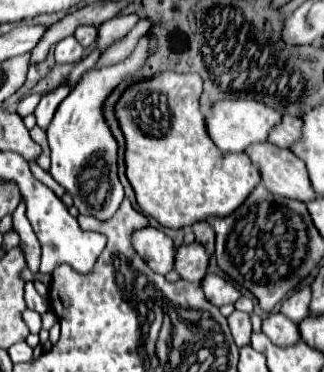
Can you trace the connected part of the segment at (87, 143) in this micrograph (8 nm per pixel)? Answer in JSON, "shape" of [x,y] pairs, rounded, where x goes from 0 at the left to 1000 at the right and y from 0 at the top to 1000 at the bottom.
{"shape":[[[441,94],[423,132],[392,164],[306,191],[269,191],[219,239],[213,261],[182,282],[145,347],[145,374],[157,390],[157,476],[207,508],[250,578],[336,594],[380,540],[380,503],[361,476],[361,379],[349,374],[318,320],[312,288],[355,228],[367,228],[386,207],[441,180],[472,121],[478,116],[460,105],[460,94]]]}

